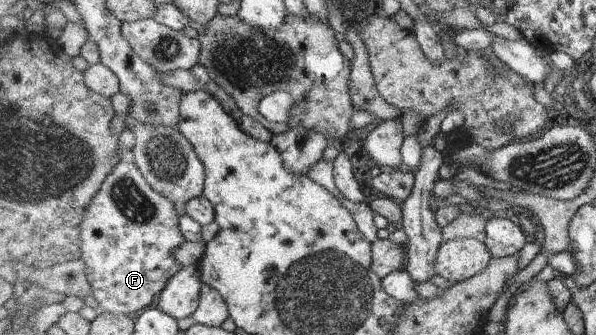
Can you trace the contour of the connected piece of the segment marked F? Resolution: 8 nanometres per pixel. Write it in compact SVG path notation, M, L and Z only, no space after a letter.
M119 163L81 218L82 260L101 311L128 315L156 305L159 295L184 268L178 258L179 252L188 242L182 228L184 214L181 204L151 186L137 163Z

